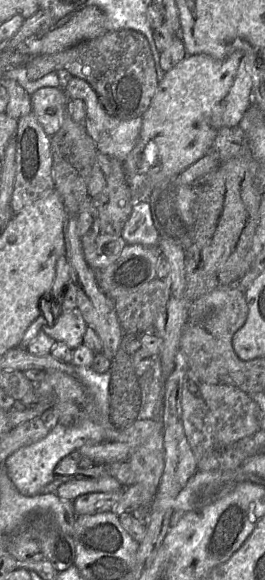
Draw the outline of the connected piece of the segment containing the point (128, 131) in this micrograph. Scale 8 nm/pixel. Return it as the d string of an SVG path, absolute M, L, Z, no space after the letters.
M73 76L64 89L69 99L80 99L84 102L86 108L86 132L95 142L97 150L110 158L123 162L138 141L142 127L142 116L121 120L108 115L101 105L96 92L87 81L81 78Z

